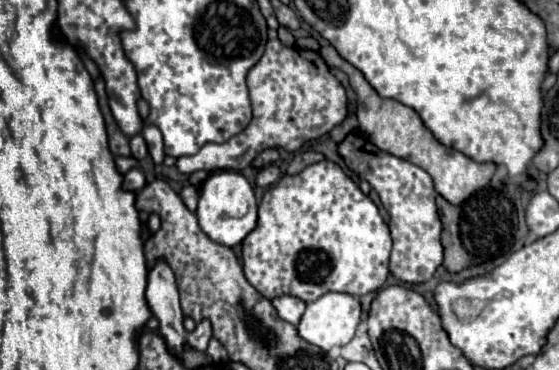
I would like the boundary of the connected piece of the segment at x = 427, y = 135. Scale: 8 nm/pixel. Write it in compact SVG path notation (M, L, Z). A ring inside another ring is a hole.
M325 46L319 50L319 54L323 56L323 60L327 62L327 66L331 68L341 68L351 82L351 88L357 94L357 118L359 118L359 130L383 152L395 154L397 158L409 160L417 166L421 166L423 170L427 170L433 178L435 190L451 204L461 204L465 202L475 190L481 190L483 186L489 184L491 176L495 174L495 164L493 162L475 162L469 156L465 156L463 152L451 150L447 146L443 146L441 142L437 142L437 138L425 128L425 124L421 122L419 114L397 102L391 98L381 98L365 80L365 76L351 66L347 60L343 60L337 50L333 46Z

